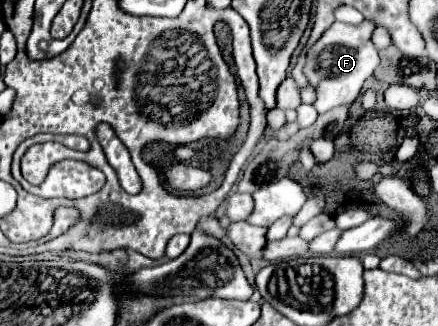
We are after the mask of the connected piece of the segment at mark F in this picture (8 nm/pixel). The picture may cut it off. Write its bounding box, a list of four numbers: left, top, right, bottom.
[306,19,380,113]

